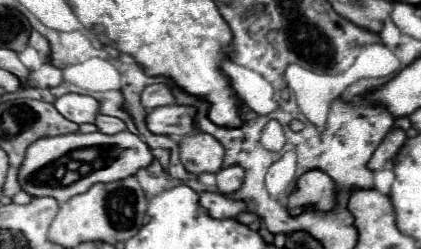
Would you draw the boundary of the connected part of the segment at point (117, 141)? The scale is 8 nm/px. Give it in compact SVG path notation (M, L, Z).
M130 131L116 135L68 133L60 137L42 137L26 149L18 171L18 183L22 191L32 197L54 197L58 203L64 203L78 193L86 193L94 183L130 177L138 169L148 167L152 159L148 145Z

